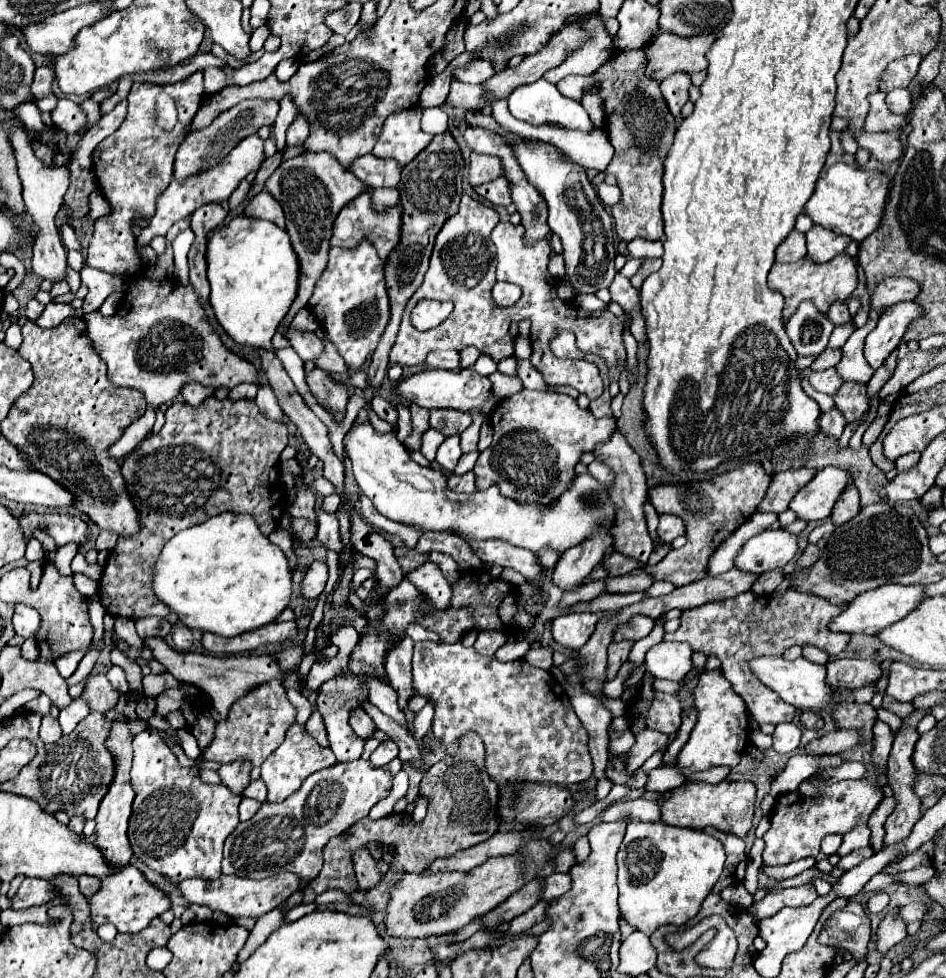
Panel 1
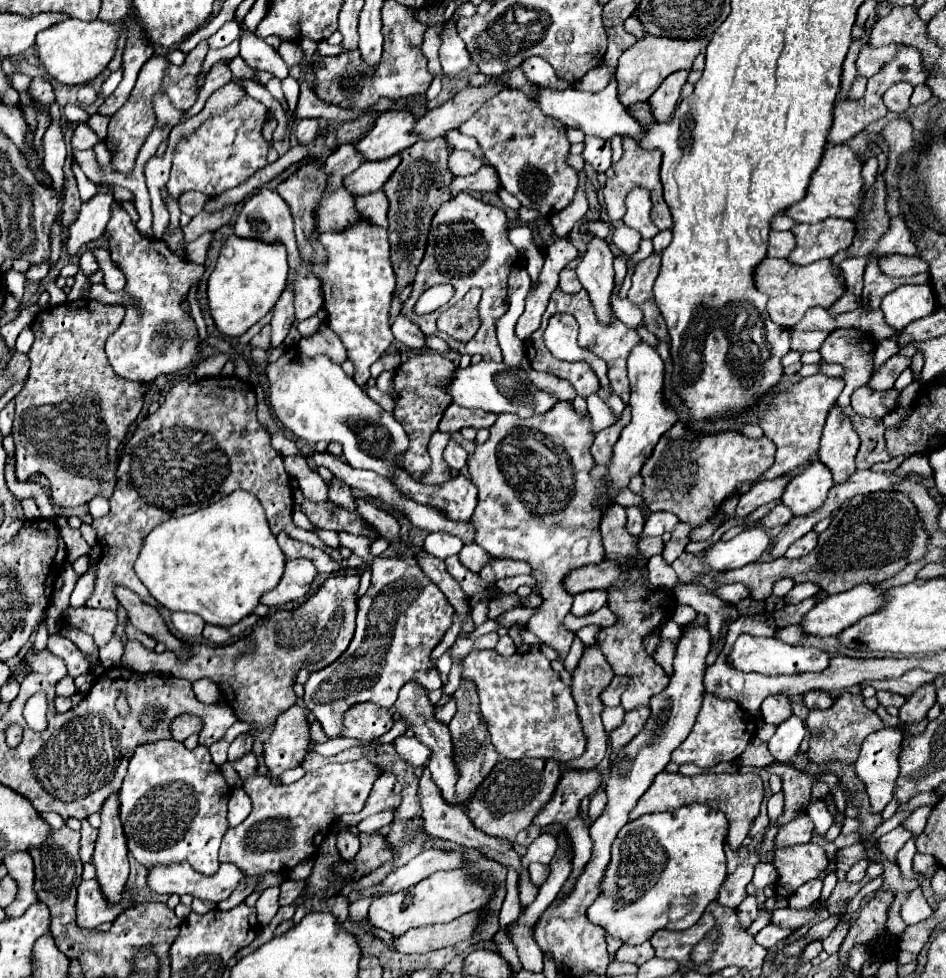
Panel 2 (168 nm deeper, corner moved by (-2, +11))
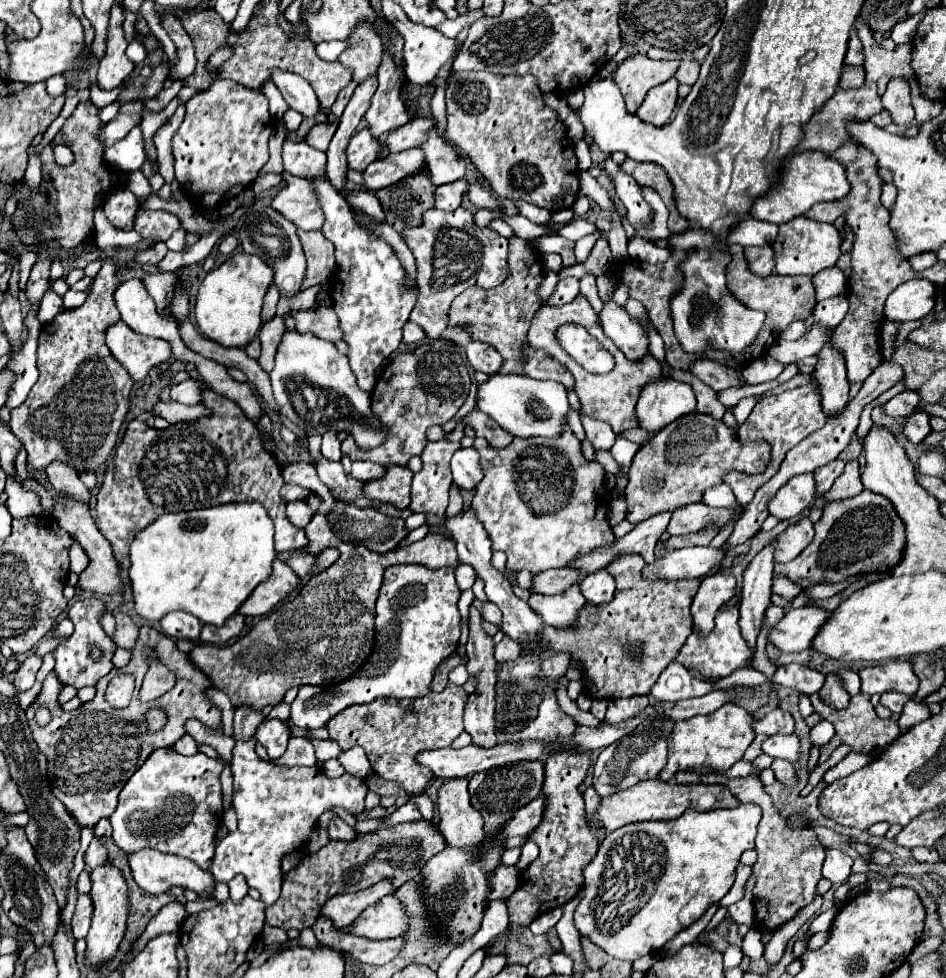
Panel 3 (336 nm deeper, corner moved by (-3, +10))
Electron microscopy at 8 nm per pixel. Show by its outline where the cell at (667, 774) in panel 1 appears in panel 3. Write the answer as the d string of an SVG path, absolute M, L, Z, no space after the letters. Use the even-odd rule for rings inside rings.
M707 773L701 775L701 783L719 783L727 785L729 791L741 801L741 803L757 803L763 809L763 819L758 825L758 832L755 839L755 851L759 855L757 863L753 865L753 873L757 875L757 883L753 889L753 903L769 911L769 915L761 915L761 921L755 925L757 929L777 929L791 917L799 913L807 903L813 901L817 895L817 883L823 877L821 867L823 867L823 845L817 841L815 833L811 827L797 829L789 827L783 817L779 817L777 809L771 803L771 797L763 791L763 783L759 785L759 777L739 777L739 779L729 779L723 773Z

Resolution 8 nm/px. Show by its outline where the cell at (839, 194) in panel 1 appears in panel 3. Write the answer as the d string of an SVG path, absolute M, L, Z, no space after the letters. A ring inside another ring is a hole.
M803 151L797 157L793 157L793 161L789 161L789 169L785 169L785 181L781 181L781 189L777 189L773 197L761 197L761 201L753 205L753 217L781 225L799 215L805 215L815 203L839 201L849 191L851 183L845 177L843 163L839 163L837 159L823 151Z

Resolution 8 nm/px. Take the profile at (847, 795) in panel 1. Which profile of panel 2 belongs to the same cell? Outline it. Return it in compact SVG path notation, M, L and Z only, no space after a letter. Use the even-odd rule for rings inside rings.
M802 814L794 818L790 824L782 826L776 836L776 848L782 846L796 846L796 844L808 844L814 832L814 824L808 814Z

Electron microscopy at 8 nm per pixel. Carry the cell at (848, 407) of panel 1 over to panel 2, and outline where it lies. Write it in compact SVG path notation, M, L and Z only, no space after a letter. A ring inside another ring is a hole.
M862 386L852 394L852 408L868 418L882 420L886 414L890 414L896 408L900 392L896 388L886 392L872 392L870 388Z

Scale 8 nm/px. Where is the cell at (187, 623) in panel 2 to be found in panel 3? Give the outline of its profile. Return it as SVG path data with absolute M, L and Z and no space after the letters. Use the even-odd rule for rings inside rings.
M173 611L167 613L161 619L161 629L165 635L175 637L175 639L189 639L189 641L197 641L201 635L201 627L203 623L193 617L191 613L185 611Z

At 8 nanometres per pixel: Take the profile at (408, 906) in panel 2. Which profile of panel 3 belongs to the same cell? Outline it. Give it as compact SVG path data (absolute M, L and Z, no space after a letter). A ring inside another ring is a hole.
M385 897L365 909L351 925L351 933L369 937L371 941L391 939L403 935L409 929L409 915L407 905L397 897Z

